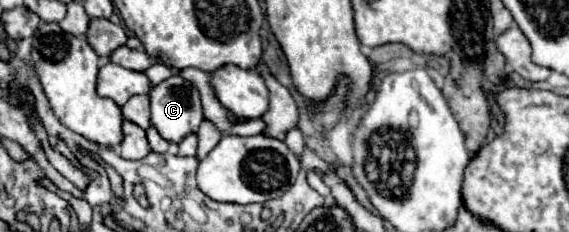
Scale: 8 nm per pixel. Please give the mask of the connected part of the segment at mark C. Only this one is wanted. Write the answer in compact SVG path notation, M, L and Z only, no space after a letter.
M173 75L155 85L149 91L149 97L151 97L151 125L159 131L163 139L167 139L169 143L181 143L187 135L197 133L203 121L203 109L199 91L189 81L185 81L181 75Z

